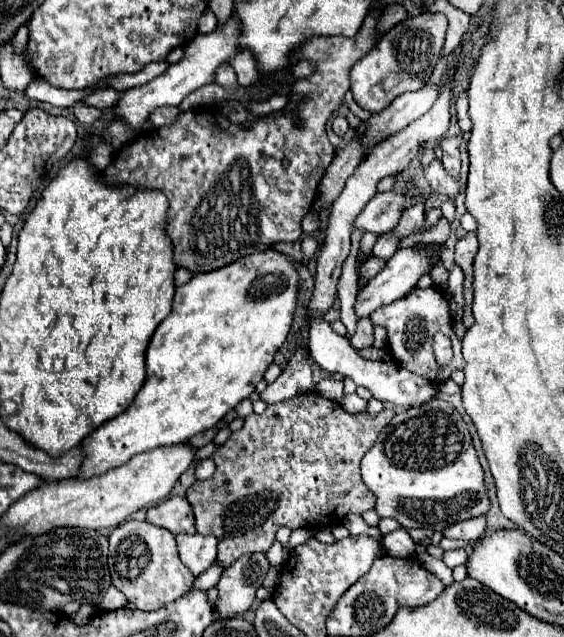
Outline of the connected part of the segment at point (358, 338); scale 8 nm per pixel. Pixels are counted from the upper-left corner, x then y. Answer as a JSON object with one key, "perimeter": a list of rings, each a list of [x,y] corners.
{"perimeter":[[[360,318],[356,332],[354,332],[348,340],[350,340],[352,348],[356,348],[356,350],[372,346],[372,344],[374,344],[374,332],[372,332],[372,322],[370,322],[370,318]]]}

